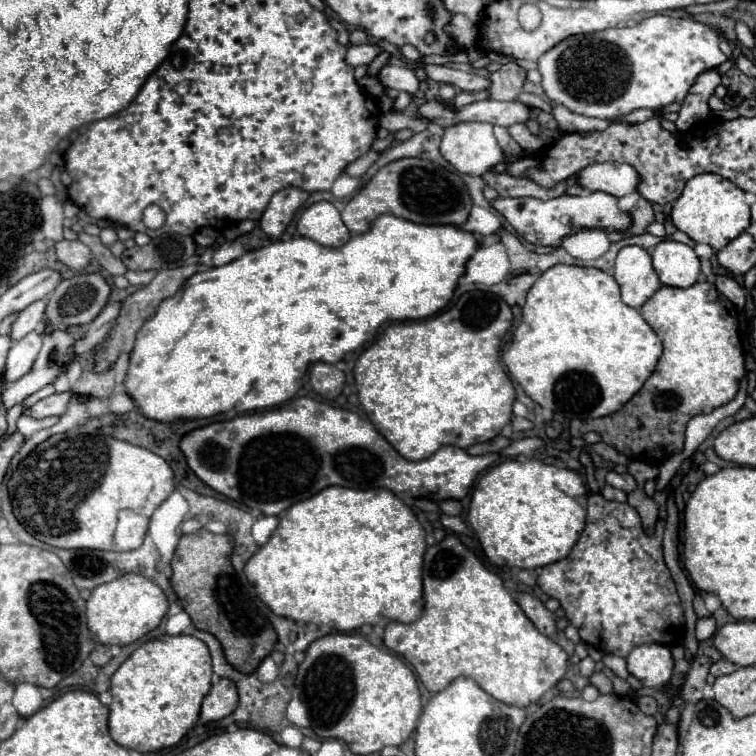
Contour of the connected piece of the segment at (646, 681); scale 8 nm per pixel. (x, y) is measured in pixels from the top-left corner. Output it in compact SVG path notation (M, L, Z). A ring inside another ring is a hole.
M641 644L627 656L627 670L643 682L643 686L659 688L671 680L673 658L669 648L661 644Z

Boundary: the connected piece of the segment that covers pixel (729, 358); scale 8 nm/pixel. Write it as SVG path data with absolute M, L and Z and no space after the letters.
M697 282L689 288L661 286L643 308L635 310L661 338L663 356L651 378L621 410L593 422L605 444L637 460L661 466L665 458L681 452L689 418L709 414L735 398L739 380L745 376L739 318L735 306L711 282Z

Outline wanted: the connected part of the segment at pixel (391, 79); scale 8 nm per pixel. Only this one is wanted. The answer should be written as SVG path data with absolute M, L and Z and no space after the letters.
M385 66L379 74L383 86L391 90L405 90L409 94L415 94L419 88L419 80L411 68L401 68L401 66Z

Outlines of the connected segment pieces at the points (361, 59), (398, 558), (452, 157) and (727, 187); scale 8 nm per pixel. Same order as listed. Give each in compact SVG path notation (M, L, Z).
M361 44L361 46L349 46L347 50L347 62L351 66L371 64L377 54L381 54L383 48L379 44Z
M329 486L319 494L293 504L279 520L275 534L245 564L245 576L257 596L277 614L307 624L327 624L337 632L363 626L387 626L389 622L415 622L423 614L423 554L425 530L409 506L391 490L353 490Z
M457 122L441 140L443 158L461 174L481 176L503 160L503 150L489 122Z
M699 174L691 178L691 182L687 182L687 186L683 188L683 194L673 202L671 218L673 224L691 240L709 244L713 250L727 246L733 238L743 234L751 222L745 192L719 174Z

